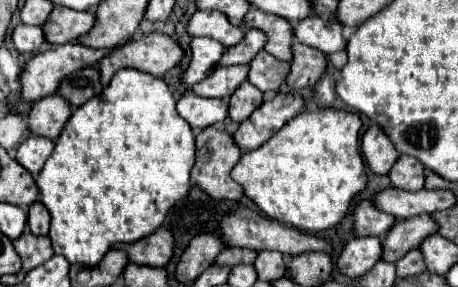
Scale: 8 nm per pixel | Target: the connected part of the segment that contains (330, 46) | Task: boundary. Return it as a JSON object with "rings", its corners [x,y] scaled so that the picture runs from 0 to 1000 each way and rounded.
{"rings":[[[670,56],[640,91],[640,125],[679,167],[701,174],[710,195],[736,174],[753,174],[758,146],[745,125],[745,84],[736,70],[710,77],[697,56]]]}

